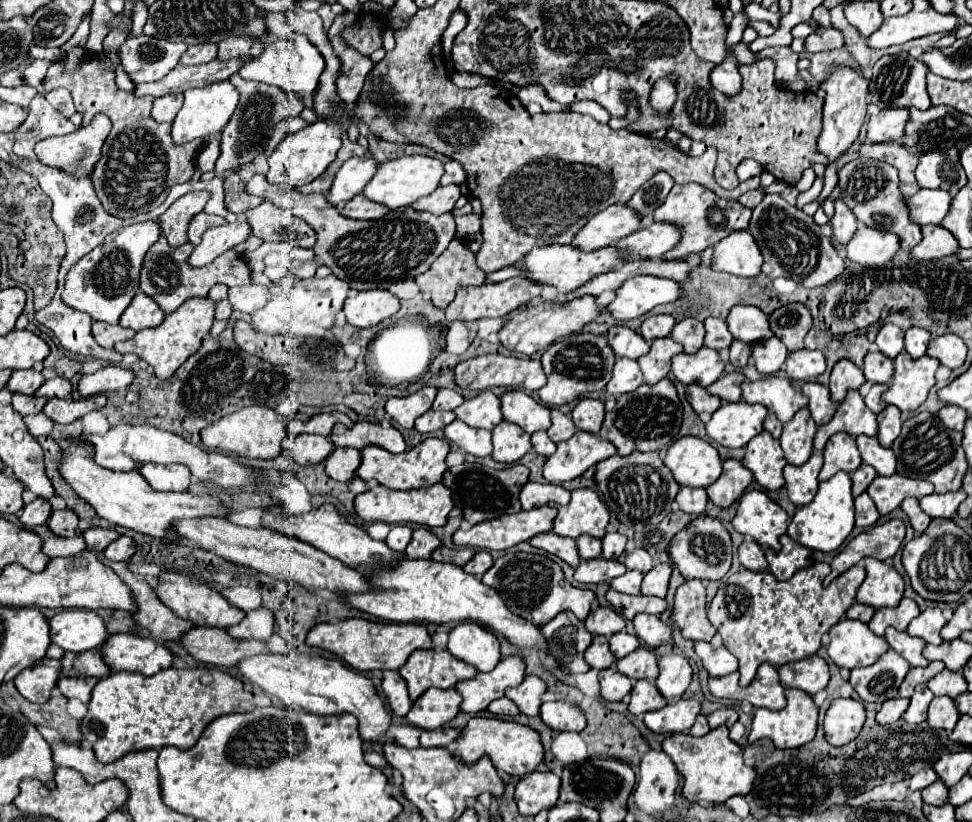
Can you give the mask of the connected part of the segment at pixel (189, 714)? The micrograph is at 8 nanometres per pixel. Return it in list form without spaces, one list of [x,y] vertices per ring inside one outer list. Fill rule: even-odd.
[[[168,668],[154,676],[134,672],[114,672],[102,678],[88,702],[88,714],[82,718],[84,738],[92,744],[96,758],[104,764],[122,758],[134,750],[146,748],[192,748],[202,730],[218,716],[232,712],[252,712],[254,696],[246,686],[218,668]],[[202,678],[210,678],[208,684]]]

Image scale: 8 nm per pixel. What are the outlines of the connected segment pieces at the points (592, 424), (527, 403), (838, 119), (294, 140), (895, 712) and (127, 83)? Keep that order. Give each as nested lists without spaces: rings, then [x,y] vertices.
[[[582,398],[572,410],[572,420],[580,430],[598,434],[604,422],[604,402],[594,398]]]
[[[510,390],[502,396],[502,414],[504,420],[518,424],[528,434],[548,430],[550,426],[550,408],[536,402],[524,390]]]
[[[846,64],[834,66],[828,72],[826,80],[820,84],[820,88],[826,92],[826,102],[824,102],[824,128],[818,138],[818,150],[826,154],[830,160],[836,160],[840,154],[844,154],[858,138],[860,128],[866,120],[868,84],[870,84],[868,78],[864,78],[856,68],[850,68]]]
[[[320,118],[314,124],[308,124],[300,132],[294,132],[282,140],[282,144],[268,158],[270,168],[266,172],[266,178],[272,184],[288,184],[294,188],[308,184],[328,168],[328,164],[336,158],[336,152],[340,150],[340,146],[342,146],[342,126],[334,120],[324,122]]]
[[[892,698],[892,700],[886,700],[882,704],[882,708],[878,710],[878,714],[876,714],[876,722],[882,722],[884,726],[896,722],[904,714],[904,710],[908,708],[908,702],[910,702],[908,698]]]
[[[118,62],[118,66],[116,66],[116,84],[118,84],[122,90],[128,90],[128,92],[132,92],[132,90],[136,88],[136,84],[132,82],[132,78],[128,78],[128,74],[124,72],[122,62]]]

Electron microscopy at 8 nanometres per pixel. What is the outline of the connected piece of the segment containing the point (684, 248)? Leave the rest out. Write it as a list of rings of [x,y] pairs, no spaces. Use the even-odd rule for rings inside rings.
[[[692,182],[692,184],[676,184],[670,190],[670,194],[666,196],[664,204],[660,204],[654,210],[654,220],[674,222],[674,224],[682,226],[682,230],[684,230],[682,240],[678,242],[678,246],[674,250],[670,250],[668,254],[664,254],[664,258],[680,260],[680,258],[686,258],[688,254],[694,254],[694,252],[700,252],[700,250],[704,250],[708,246],[714,246],[722,238],[726,238],[730,232],[748,228],[750,214],[752,212],[748,208],[742,208],[740,202],[716,198],[716,194],[712,190],[708,190],[708,188],[704,188],[702,184],[696,184],[696,182]]]

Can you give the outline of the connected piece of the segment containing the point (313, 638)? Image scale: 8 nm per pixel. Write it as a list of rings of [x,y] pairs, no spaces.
[[[348,618],[340,620],[336,624],[324,622],[316,624],[308,636],[308,646],[316,646],[322,650],[328,650],[342,658],[346,664],[360,672],[368,670],[400,670],[406,662],[406,658],[418,650],[418,648],[432,648],[428,630],[424,624],[390,624],[390,622],[372,622],[364,618]]]

